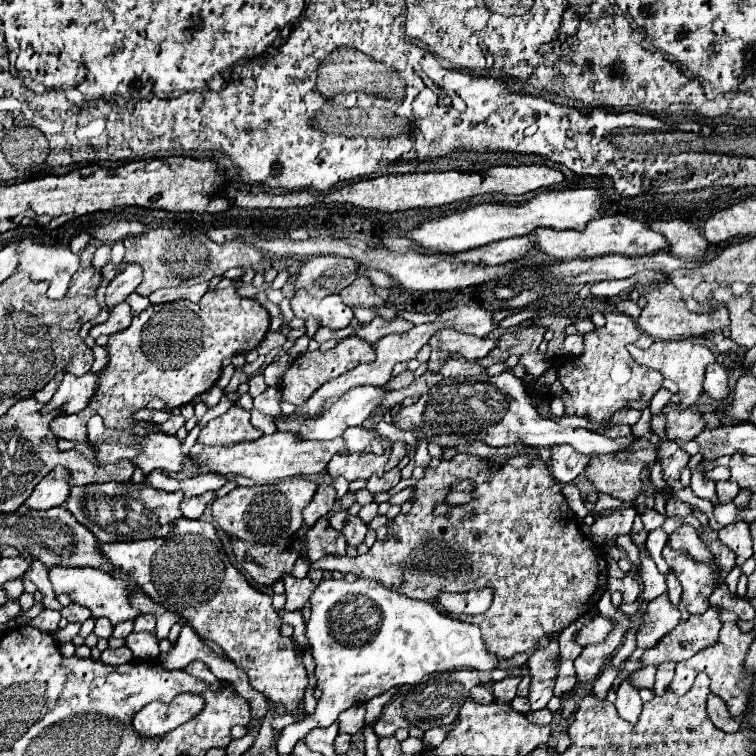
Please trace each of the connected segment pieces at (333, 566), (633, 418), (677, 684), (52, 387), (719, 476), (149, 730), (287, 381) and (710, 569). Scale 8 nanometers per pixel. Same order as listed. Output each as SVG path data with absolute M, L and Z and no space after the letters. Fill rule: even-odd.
M457 454L449 462L441 460L437 468L425 468L423 478L413 484L411 504L413 508L409 514L399 514L389 524L387 538L381 542L377 540L367 554L355 558L323 558L321 562L311 562L311 568L329 572L337 570L343 574L351 572L359 578L379 580L387 588L405 594L407 598L425 600L431 604L437 604L439 592L491 588L493 604L485 614L473 616L471 622L479 624L489 650L501 658L525 652L527 648L533 648L539 638L567 628L579 616L595 608L601 594L607 590L605 552L599 552L599 548L581 534L577 528L577 518L567 506L561 486L553 478L549 466L539 458L519 454L503 462L493 462L469 454ZM461 480L469 480L475 486L473 500L469 504L449 506L445 516L435 516L435 506L445 504L451 486Z
M623 408L617 416L613 416L613 422L619 422L619 424L627 424L627 426L635 426L637 420L639 420L641 412L639 410L631 410L631 408Z
M725 622L721 632L719 632L719 638L717 638L717 642L713 646L701 650L701 654L695 654L689 660L677 664L675 678L671 682L673 694L685 696L689 692L689 688L693 686L695 676L699 672L705 672L711 678L711 692L725 702L725 706L727 706L729 714L733 714L733 718L739 718L745 712L745 692L739 690L737 682L747 674L747 670L743 668L743 660L745 660L745 654L749 650L753 638L755 638L755 634L753 632L741 632L737 622Z
M59 372L43 390L39 390L39 394L35 396L35 400L37 402L41 402L41 404L47 404L49 400L51 400L51 396L57 392L57 388L59 388L59 384L61 384L61 380L63 380L63 374Z
M716 466L713 470L704 472L704 478L714 481L727 481L730 479L730 471L725 466Z
M179 694L169 704L151 702L139 710L133 718L133 728L141 736L161 736L191 718L205 708L205 698L199 694Z
M351 336L351 338L345 338L345 340L339 340L339 344L333 348L333 350L327 350L327 352L321 352L321 350L315 350L315 352L307 352L303 356L299 356L291 368L285 372L283 376L283 382L281 382L281 392L283 392L283 400L285 402L291 402L295 406L303 406L307 402L307 398L311 398L311 394L323 386L325 382L353 370L353 366L357 364L363 364L363 362L373 362L375 358L375 350L369 342L365 342L363 338L359 336Z
M693 510L693 514L695 514L695 516L699 518L699 522L701 522L701 528L697 530L697 532L699 532L699 538L701 538L701 540L707 544L707 548L711 550L715 562L713 562L713 564L695 562L689 554L685 554L685 552L681 552L681 550L673 550L673 548L669 548L669 546L663 548L663 558L665 558L665 562L671 566L671 570L677 574L677 580L679 580L681 586L683 586L683 604L685 604L687 612L689 612L689 614L703 614L703 612L709 608L709 596L711 596L711 592L713 592L721 582L725 582L727 574L729 574L731 568L735 566L735 554L733 554L733 550L725 548L725 546L717 540L717 532L709 528L707 516L705 516L701 510Z

